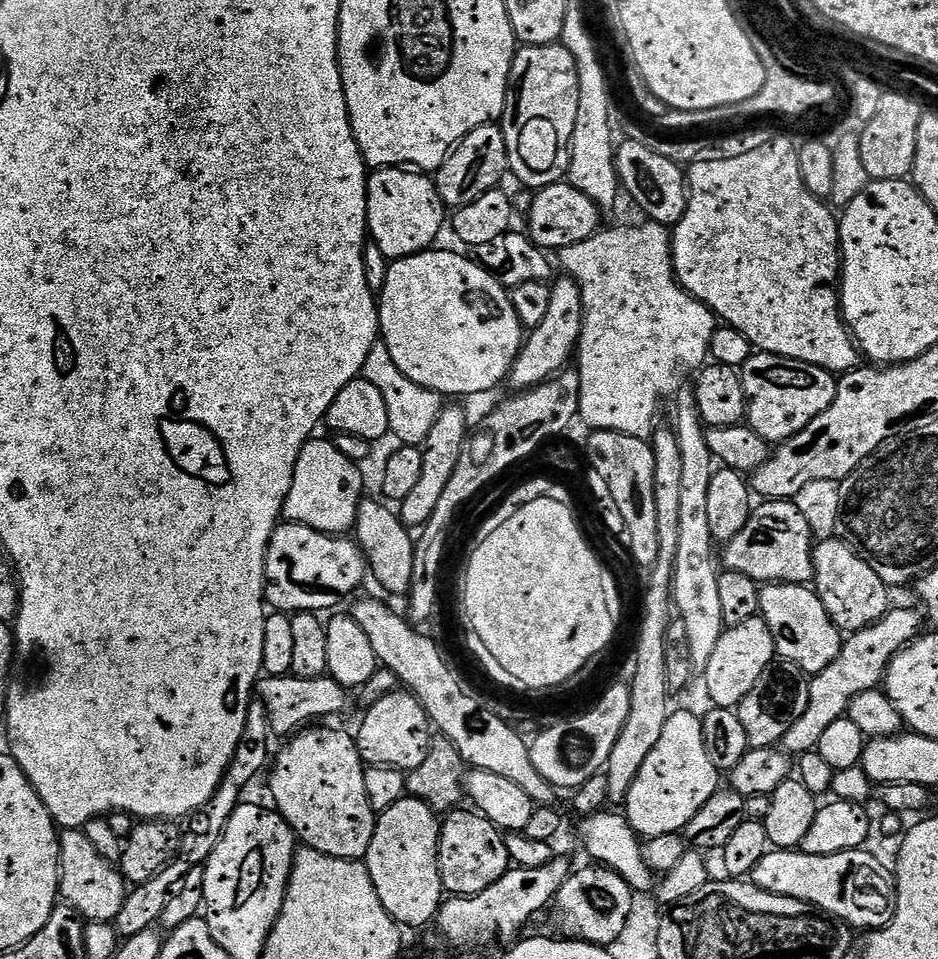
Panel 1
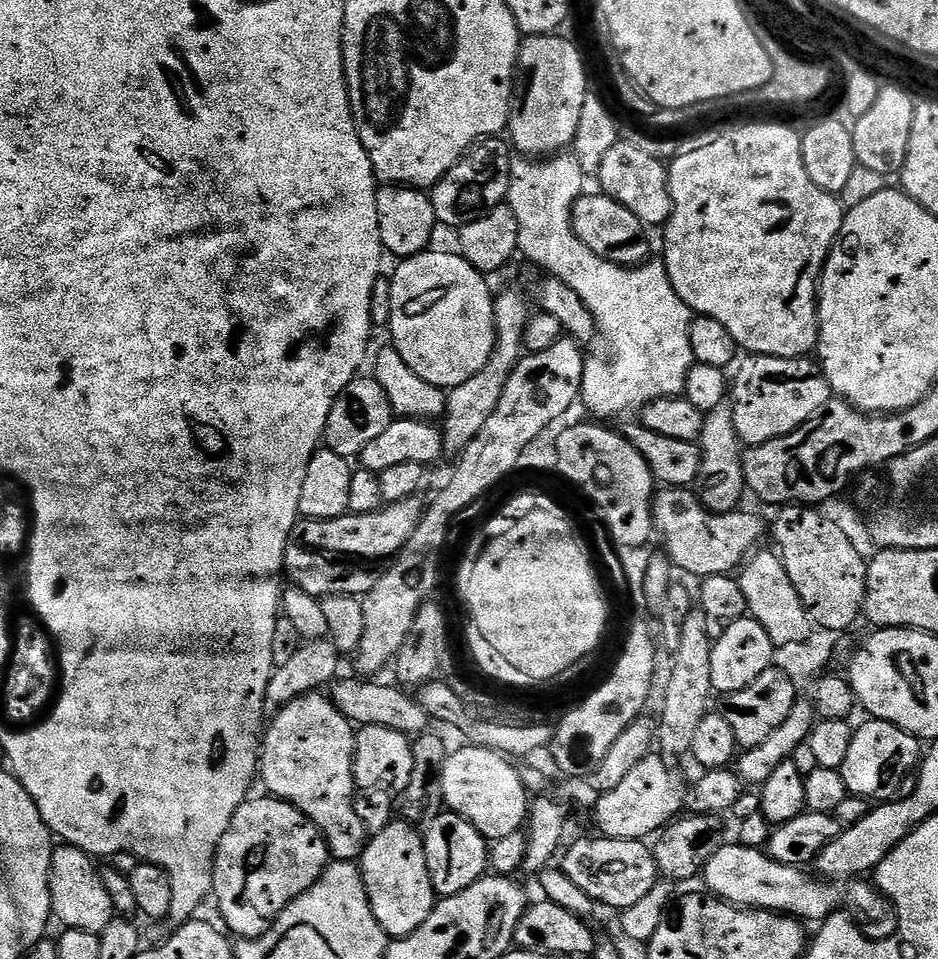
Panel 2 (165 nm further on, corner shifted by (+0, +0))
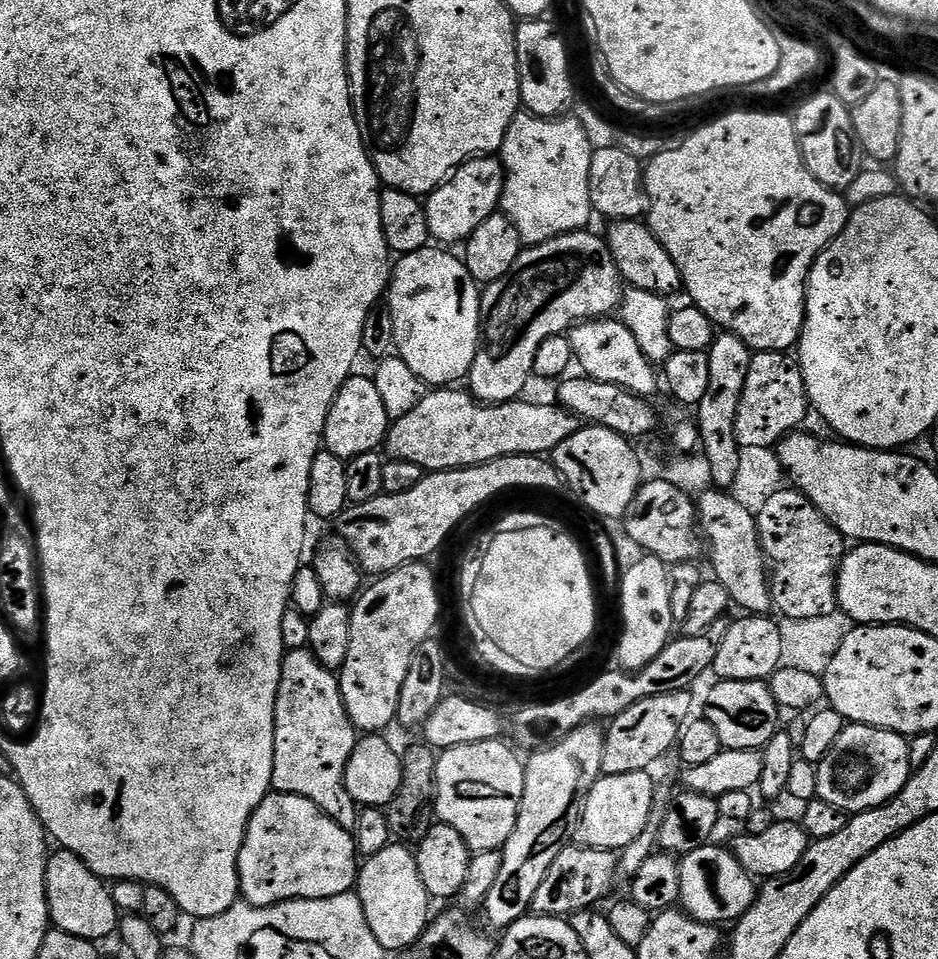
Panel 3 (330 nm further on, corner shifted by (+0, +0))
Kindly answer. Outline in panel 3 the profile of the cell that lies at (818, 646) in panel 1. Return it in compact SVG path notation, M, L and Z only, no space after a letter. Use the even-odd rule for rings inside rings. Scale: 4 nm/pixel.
M709 490L701 493L698 496L698 515L700 518L700 531L706 541L707 547L710 549L710 556L712 552L712 568L714 571L714 579L718 581L722 586L726 586L726 594L730 594L730 598L732 599L733 605L738 609L743 610L748 614L768 614L773 611L774 605L772 602L772 585L770 583L770 569L764 558L764 551L762 550L762 546L760 545L760 535L758 534L758 530L756 529L756 518L755 515L752 515L750 510L746 510L745 507L741 505L735 498L732 496L731 491L728 490Z

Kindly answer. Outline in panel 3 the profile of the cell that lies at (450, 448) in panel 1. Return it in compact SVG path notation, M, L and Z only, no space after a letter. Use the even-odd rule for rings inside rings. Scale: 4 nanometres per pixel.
M581 230L555 236L541 244L533 244L521 251L518 262L498 282L487 285L480 297L482 343L476 351L471 370L466 377L467 387L482 404L507 404L523 397L524 387L533 379L534 358L546 338L563 336L574 325L586 320L608 318L619 309L622 299L620 271L608 249L603 235Z

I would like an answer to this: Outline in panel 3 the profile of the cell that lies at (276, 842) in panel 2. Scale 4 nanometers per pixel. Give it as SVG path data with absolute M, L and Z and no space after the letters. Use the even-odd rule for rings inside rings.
M273 790L261 802L258 810L254 810L244 835L242 850L238 854L238 878L243 903L252 904L255 908L269 908L287 900L334 898L353 891L357 875L358 853L353 833L338 826L338 822L314 806L310 798Z

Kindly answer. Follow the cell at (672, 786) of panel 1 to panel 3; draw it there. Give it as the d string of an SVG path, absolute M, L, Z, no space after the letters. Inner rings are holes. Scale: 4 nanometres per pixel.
M631 772L630 774L601 775L586 798L580 824L574 833L575 843L586 848L601 848L607 852L616 852L630 846L638 834L646 829L650 818L651 806L657 781L652 781L653 773Z

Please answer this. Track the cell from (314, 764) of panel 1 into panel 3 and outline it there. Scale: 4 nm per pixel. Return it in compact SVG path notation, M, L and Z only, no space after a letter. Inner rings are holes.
M308 648L293 652L285 651L276 695L273 789L277 792L310 798L310 802L314 802L314 806L318 806L326 815L334 818L338 826L349 830L355 829L358 805L346 790L344 775L346 762L354 750L357 739L358 729L352 725L352 720L348 717L340 689L339 675L320 664L314 652Z

